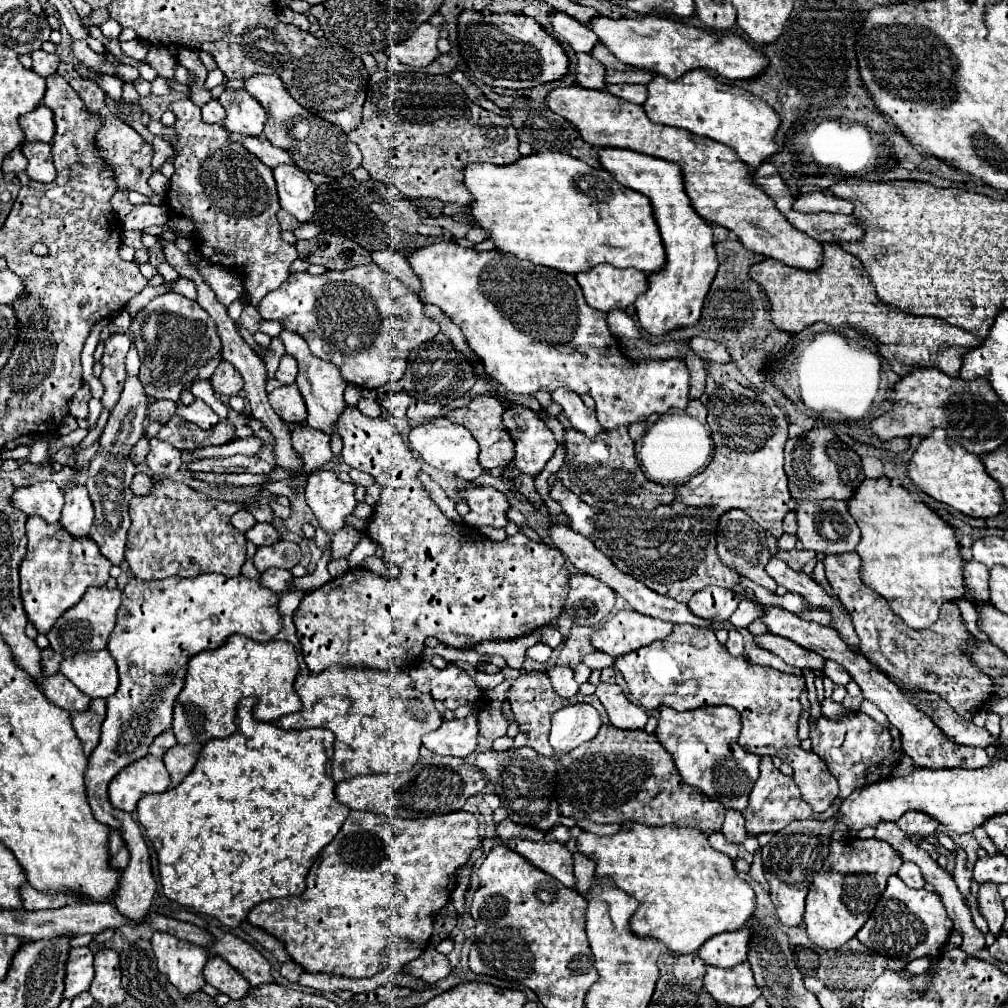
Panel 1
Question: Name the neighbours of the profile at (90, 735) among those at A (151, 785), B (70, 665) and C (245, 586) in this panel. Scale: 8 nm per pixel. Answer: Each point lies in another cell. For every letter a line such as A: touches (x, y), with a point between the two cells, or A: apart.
A: apart
B: touches (98, 697)
C: touches (100, 729)

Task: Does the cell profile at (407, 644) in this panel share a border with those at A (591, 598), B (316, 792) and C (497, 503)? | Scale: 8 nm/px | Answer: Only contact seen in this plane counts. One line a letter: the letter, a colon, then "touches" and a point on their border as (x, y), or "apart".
A: touches (566, 590)
B: apart
C: touches (470, 525)

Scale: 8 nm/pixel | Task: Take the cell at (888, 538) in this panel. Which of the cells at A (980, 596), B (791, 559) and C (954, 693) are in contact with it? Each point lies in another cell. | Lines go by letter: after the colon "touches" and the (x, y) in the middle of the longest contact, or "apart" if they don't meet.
A: touches (963, 579)
B: apart
C: touches (886, 599)

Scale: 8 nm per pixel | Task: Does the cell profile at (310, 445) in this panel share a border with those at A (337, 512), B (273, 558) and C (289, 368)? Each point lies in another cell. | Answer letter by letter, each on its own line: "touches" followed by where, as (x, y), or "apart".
A: touches (316, 471)
B: apart
C: apart

